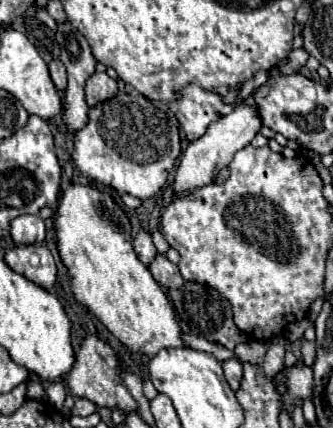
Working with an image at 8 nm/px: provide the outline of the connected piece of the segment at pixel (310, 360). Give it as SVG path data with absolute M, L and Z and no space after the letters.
M303 339L303 341L301 341L301 355L303 355L305 365L307 365L307 367L313 367L313 365L315 365L315 341Z

